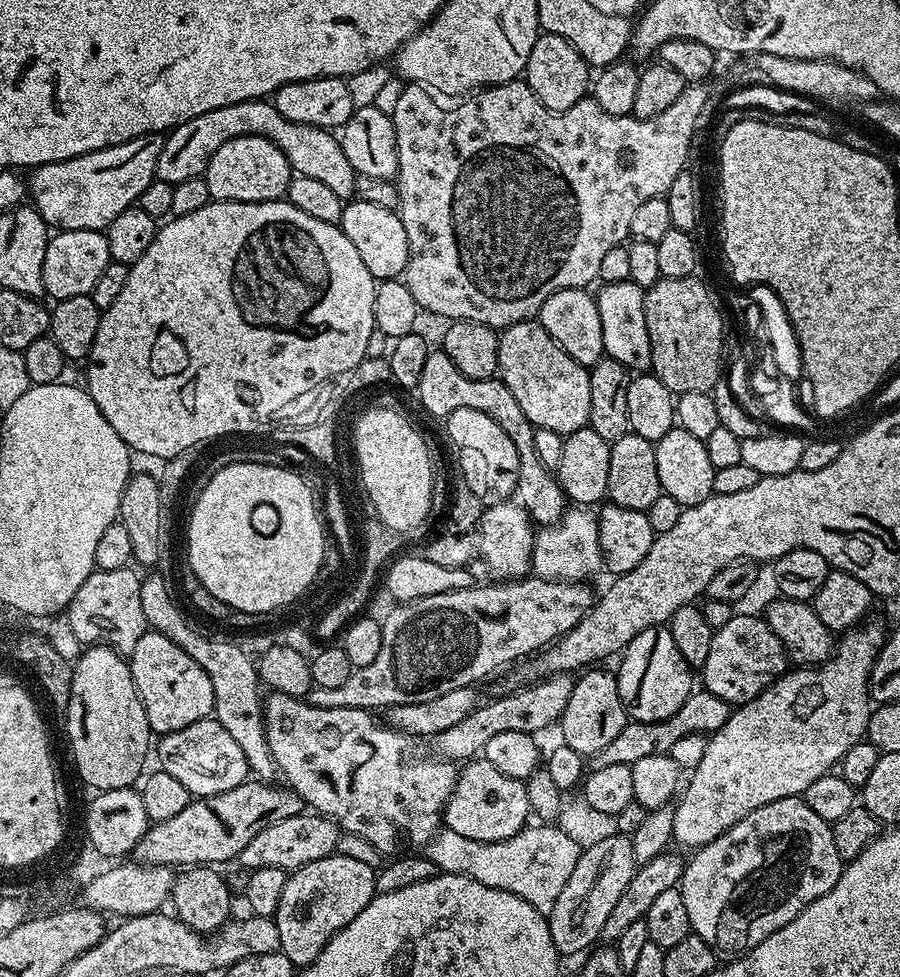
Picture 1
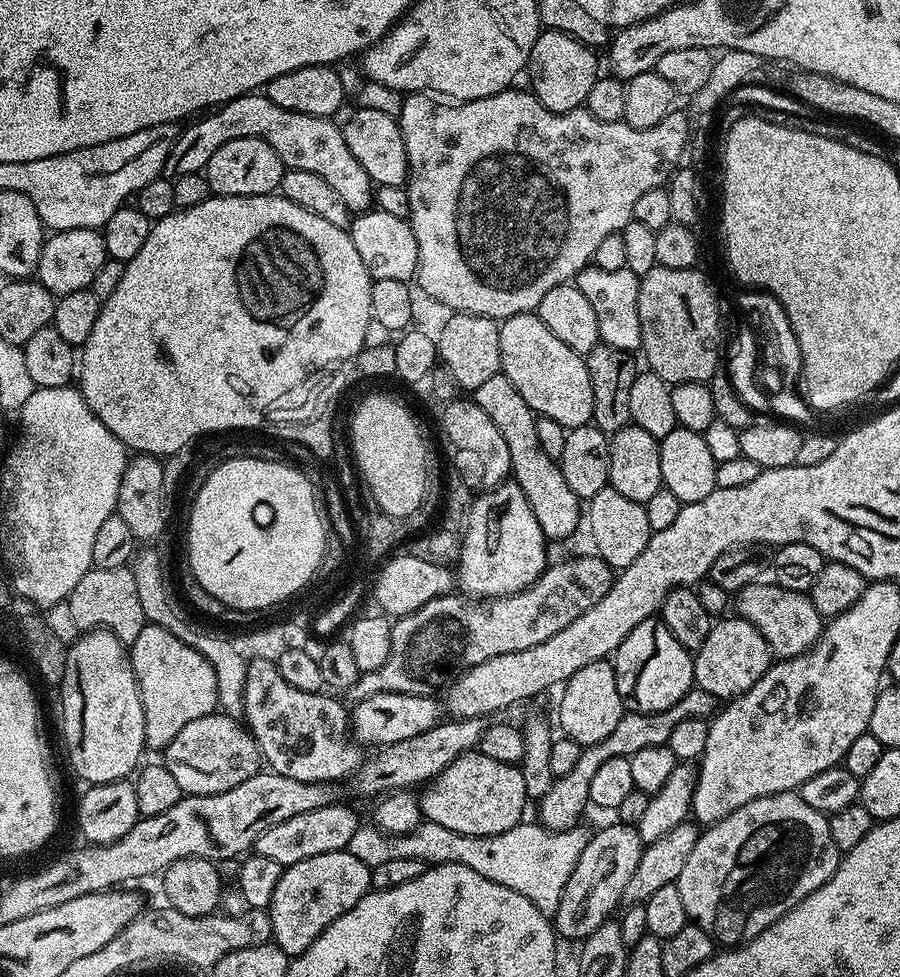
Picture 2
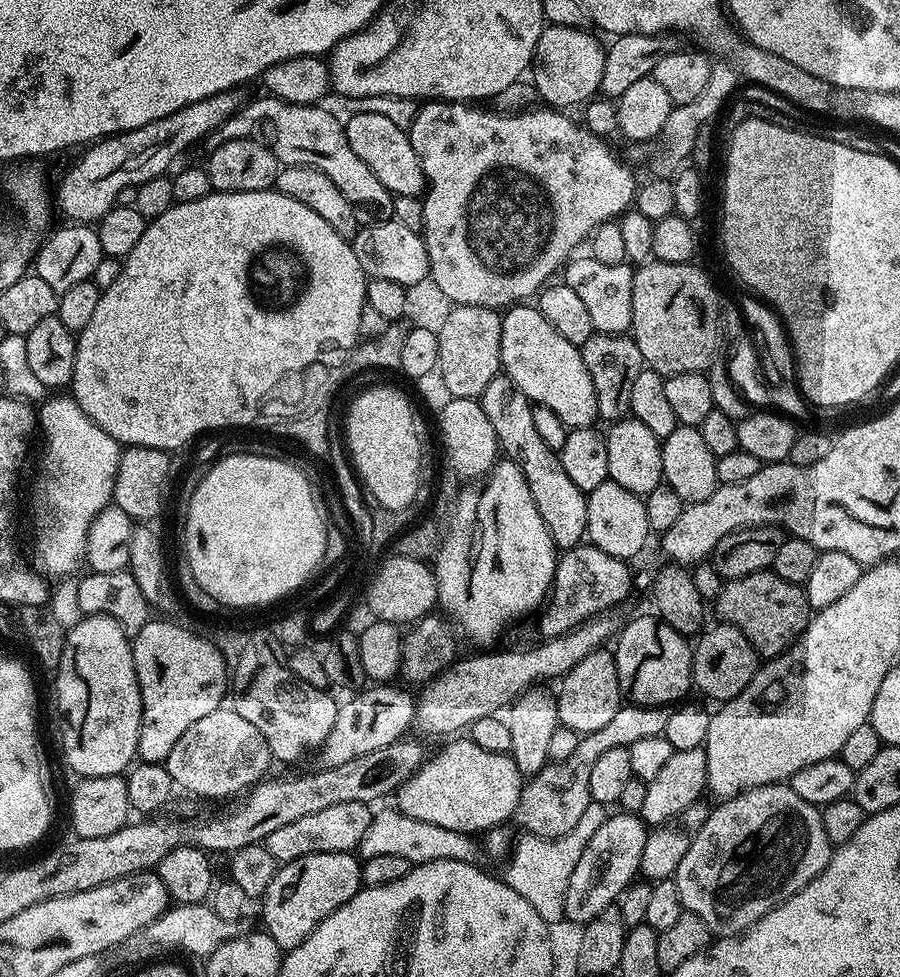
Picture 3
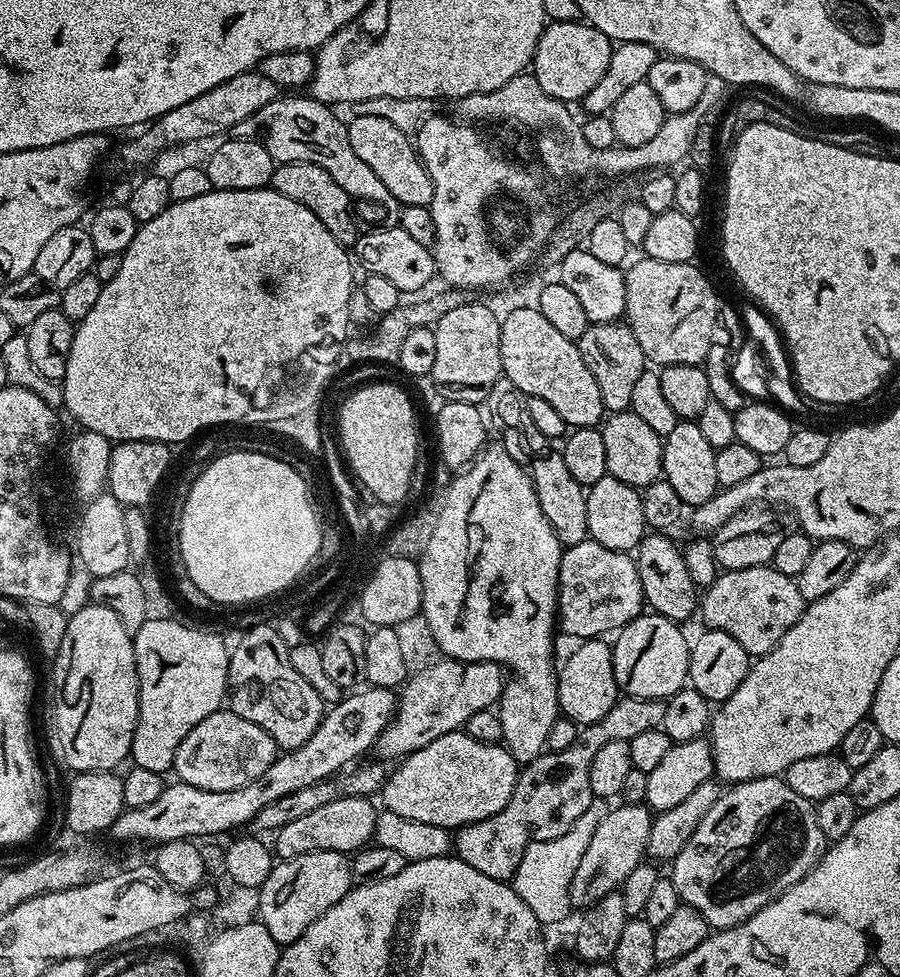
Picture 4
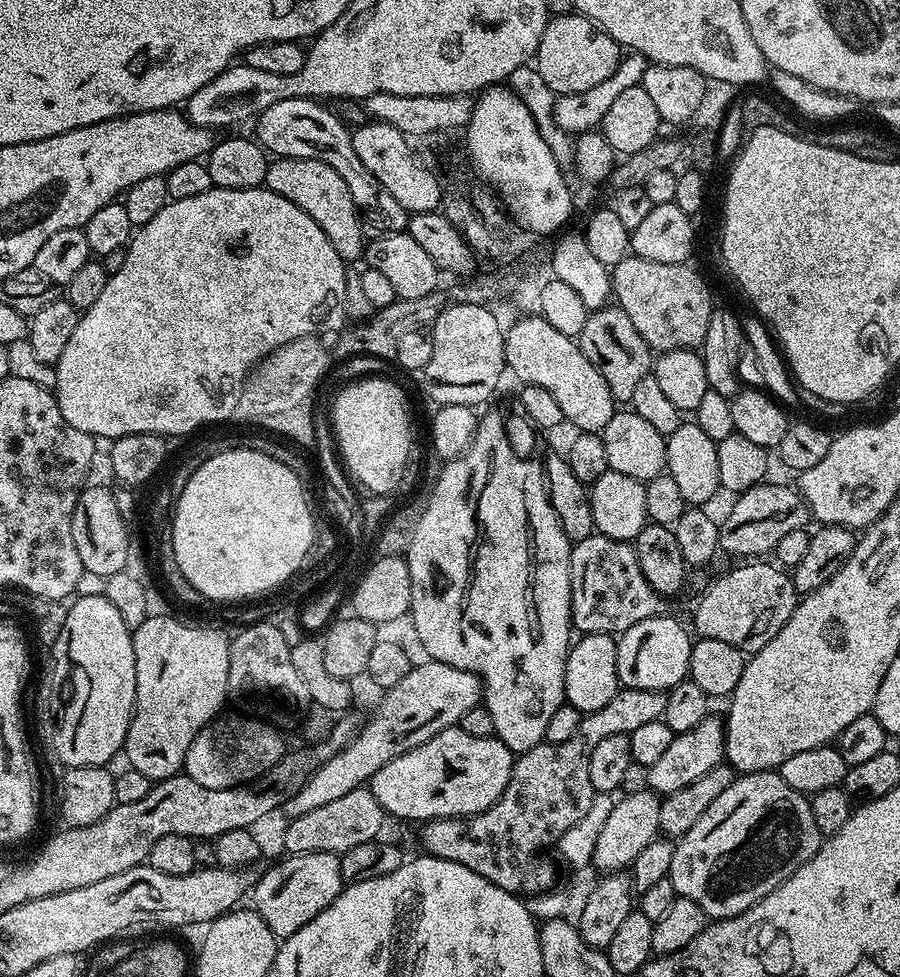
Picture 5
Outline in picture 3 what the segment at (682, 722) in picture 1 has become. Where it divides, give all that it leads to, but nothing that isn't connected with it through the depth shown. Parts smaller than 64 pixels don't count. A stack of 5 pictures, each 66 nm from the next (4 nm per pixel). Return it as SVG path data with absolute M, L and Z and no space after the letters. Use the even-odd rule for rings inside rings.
M625 703L614 714L612 721L602 726L602 730L594 730L581 735L578 742L578 750L570 754L562 762L548 763L538 774L527 777L526 783L520 790L520 801L516 807L514 824L530 836L564 836L586 814L586 806L593 804L590 794L590 773L594 770L598 758L606 754L606 750L615 748L627 748L638 738L650 738L651 736L662 736L666 730L669 709L661 706L659 708L647 708L644 704Z

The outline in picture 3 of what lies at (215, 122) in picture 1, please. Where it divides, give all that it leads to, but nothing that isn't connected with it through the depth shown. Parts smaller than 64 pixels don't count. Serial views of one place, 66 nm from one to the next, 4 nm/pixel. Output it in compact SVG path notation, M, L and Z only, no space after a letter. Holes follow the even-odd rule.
M267 94L261 97L261 100L252 100L249 104L248 101L241 103L240 109L207 137L207 147L217 148L226 140L253 140L267 144L281 165L301 164L322 170L322 174L326 174L326 178L330 178L330 182L342 190L344 197L353 206L373 208L380 212L376 214L391 213L392 193L386 190L386 186L382 186L382 182L378 182L378 178L374 178L370 166L366 166L366 162L362 162L362 158L350 150L342 120L334 113L327 112L324 106L287 104Z

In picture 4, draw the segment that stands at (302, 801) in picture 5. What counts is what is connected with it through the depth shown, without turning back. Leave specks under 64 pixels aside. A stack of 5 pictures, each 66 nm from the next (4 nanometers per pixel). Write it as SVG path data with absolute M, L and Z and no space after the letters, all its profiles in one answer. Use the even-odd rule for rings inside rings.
M440 658L437 664L432 664L429 668L424 668L420 673L409 675L406 683L399 689L398 699L396 701L396 713L393 714L392 720L386 726L386 730L382 730L380 737L376 739L376 746L374 749L375 755L381 761L384 762L396 762L401 758L408 755L410 752L416 752L422 746L426 746L430 742L434 742L434 738L442 738L442 734L447 732L454 732L463 729L465 722L467 722L473 714L478 714L478 710L486 710L487 708L492 708L493 705L499 701L500 695L504 692L504 681L506 679L506 672L501 665L495 664L494 662L470 662L469 664L464 663L463 660L449 660L447 658Z

